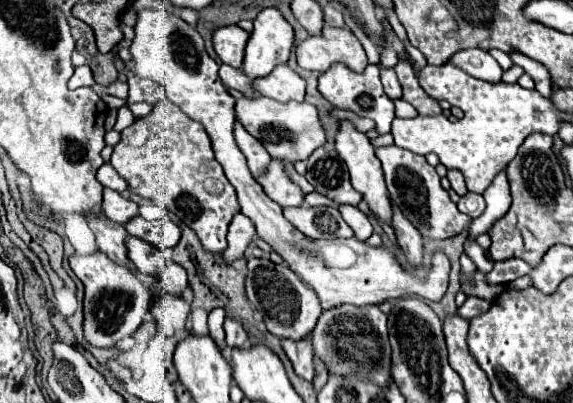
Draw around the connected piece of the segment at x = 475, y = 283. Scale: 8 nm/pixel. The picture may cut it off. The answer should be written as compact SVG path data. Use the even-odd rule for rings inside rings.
M476 271L471 277L461 275L460 289L462 289L462 293L458 293L458 297L456 297L458 307L466 301L466 297L480 297L480 299L492 301L492 299L496 297L496 293L502 293L502 291L504 291L504 287L490 285L486 280L486 275L480 271ZM464 295L466 295L466 297L464 297Z

